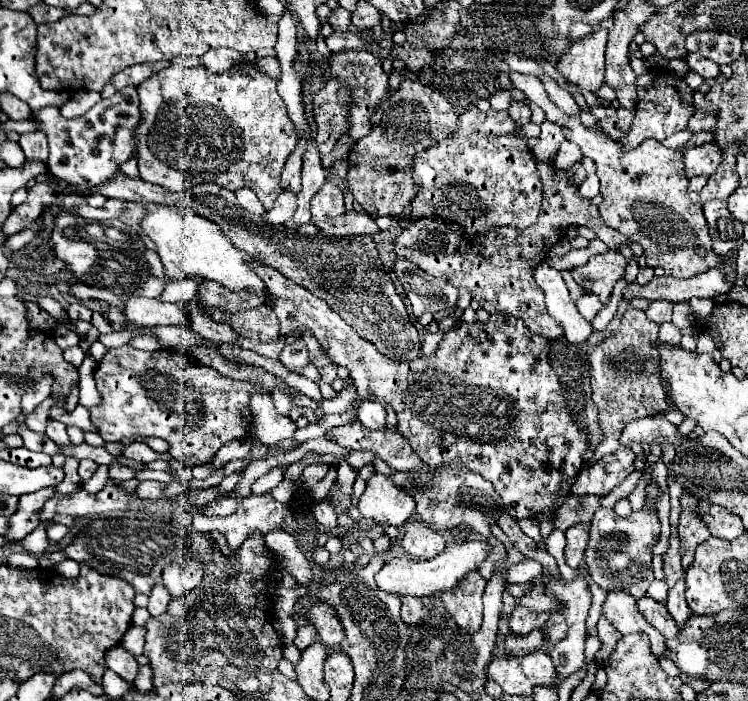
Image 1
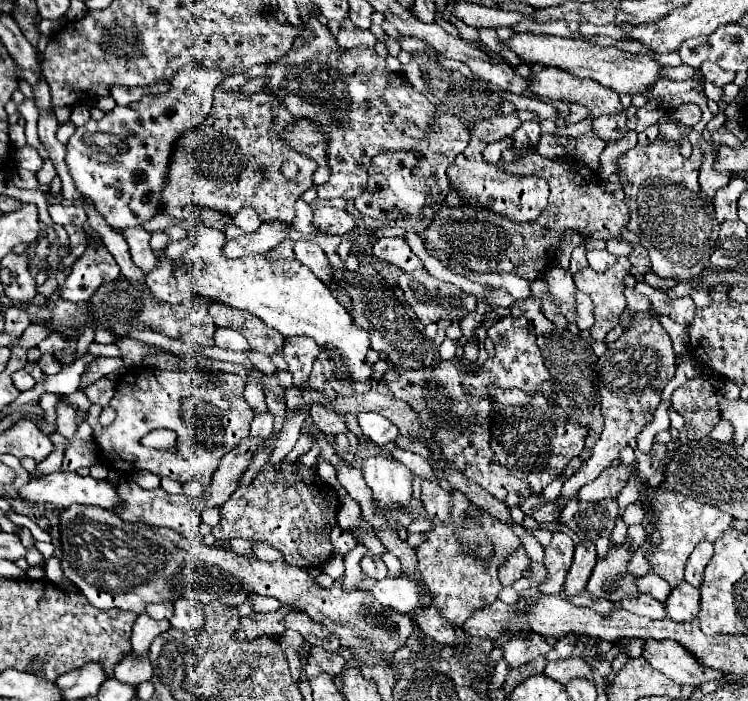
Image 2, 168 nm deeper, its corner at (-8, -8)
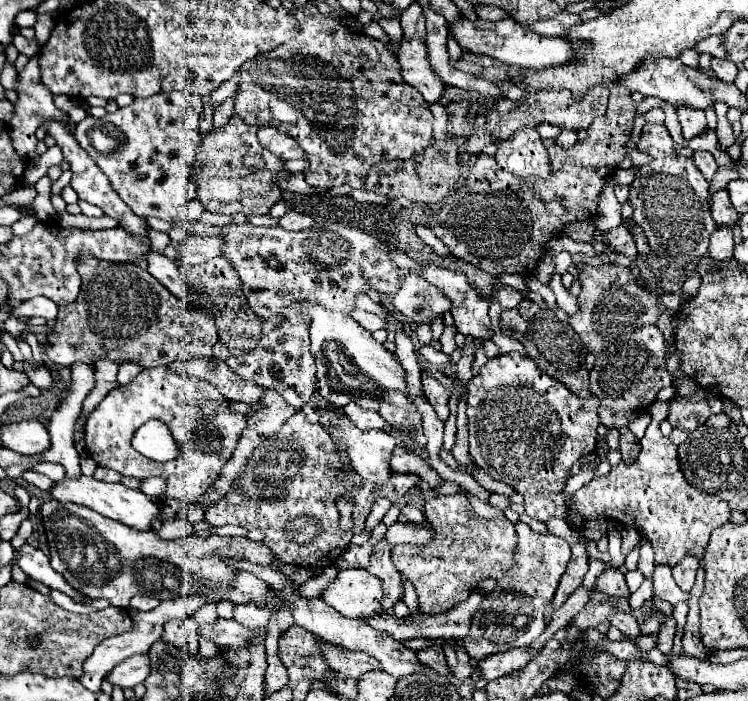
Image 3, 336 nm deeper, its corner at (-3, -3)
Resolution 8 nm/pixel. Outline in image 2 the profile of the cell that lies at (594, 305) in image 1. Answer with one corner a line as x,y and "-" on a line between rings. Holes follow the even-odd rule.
576,292
576,310
578,310
578,328
580,330
590,330
592,324
594,324
594,306
592,306
592,300
588,296
584,296
582,292

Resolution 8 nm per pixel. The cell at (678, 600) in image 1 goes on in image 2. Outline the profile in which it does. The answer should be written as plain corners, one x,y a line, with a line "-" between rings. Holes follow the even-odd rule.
682,582
680,586
672,588
668,600
664,602
666,616
674,622
690,622
698,616
700,608
700,592
698,588
690,586
688,582

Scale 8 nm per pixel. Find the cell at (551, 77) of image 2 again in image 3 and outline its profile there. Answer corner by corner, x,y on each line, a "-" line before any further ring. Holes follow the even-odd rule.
593,87
587,95
583,95
581,101
575,101
571,93
567,91
535,91
535,93
527,93
519,101
499,99
485,117
487,119
485,129
497,141
505,141
507,137
513,135
513,131
521,127
537,127
541,123
549,123
549,125
557,125
557,127
573,129
573,131
587,129
593,123
593,119
601,117
607,111
607,97
609,97
607,87

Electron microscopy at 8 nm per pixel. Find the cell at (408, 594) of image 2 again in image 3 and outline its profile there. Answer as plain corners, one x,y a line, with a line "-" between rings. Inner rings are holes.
341,569
335,581
323,589
321,597
349,619
369,617
375,611
383,611
383,585
365,569

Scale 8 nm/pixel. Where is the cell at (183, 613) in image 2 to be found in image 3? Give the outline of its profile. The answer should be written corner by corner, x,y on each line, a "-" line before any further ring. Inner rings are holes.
187,617
187,619
173,619
165,625
163,637
159,637
159,641
171,643
175,647
183,647
187,649
191,655
197,653
197,639
199,639
199,625

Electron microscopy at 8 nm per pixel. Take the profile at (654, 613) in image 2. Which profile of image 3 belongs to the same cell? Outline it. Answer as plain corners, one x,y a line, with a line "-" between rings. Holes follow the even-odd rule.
607,567
603,573
599,573
597,591
603,591
603,593
615,595
615,597
629,597
625,575
613,567

